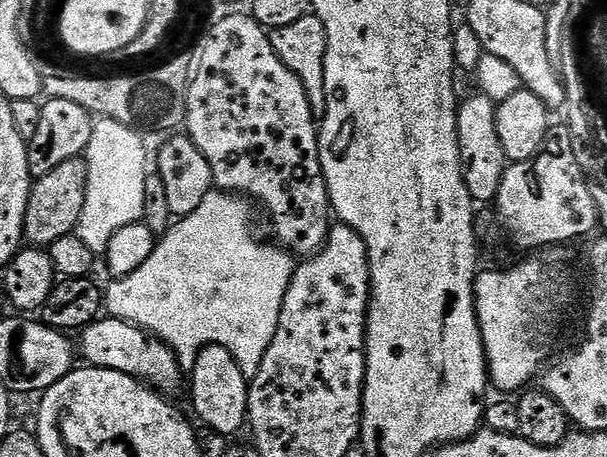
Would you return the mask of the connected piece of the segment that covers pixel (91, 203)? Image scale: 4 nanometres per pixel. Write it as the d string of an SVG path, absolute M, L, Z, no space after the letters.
M95 119L92 142L88 142L84 159L88 166L88 190L84 212L75 228L75 235L95 254L105 253L116 230L142 220L144 182L150 175L148 154L143 133L115 120Z

